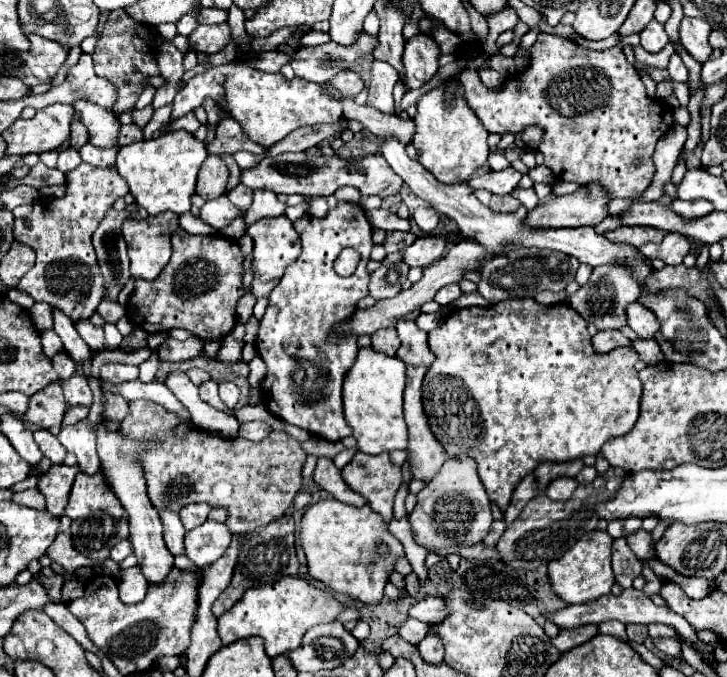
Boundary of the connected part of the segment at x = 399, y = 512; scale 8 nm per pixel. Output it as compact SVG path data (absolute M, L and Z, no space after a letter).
M403 482L403 486L399 488L397 496L395 496L395 518L403 518L407 516L405 512L405 498L409 494L409 482Z

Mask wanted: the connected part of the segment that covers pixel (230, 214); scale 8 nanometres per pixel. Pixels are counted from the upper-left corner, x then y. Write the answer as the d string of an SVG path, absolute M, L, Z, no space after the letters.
M227 196L205 202L205 206L201 208L201 220L215 230L223 230L237 216L239 216L239 210L229 202Z

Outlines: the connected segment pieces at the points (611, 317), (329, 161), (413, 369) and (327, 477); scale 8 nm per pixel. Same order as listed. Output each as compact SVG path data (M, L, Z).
M599 266L593 268L593 274L587 280L587 284L583 284L579 292L569 296L569 306L575 312L579 312L579 316L583 316L587 322L593 322L597 330L619 330L627 324L627 314L625 314L627 304L637 302L639 294L641 294L639 284L627 268Z
M305 152L279 154L279 156L275 156L275 160L261 160L255 168L251 168L251 172L241 174L241 182L251 190L267 188L267 190L273 190L275 194L301 194L305 198L305 202L294 208L285 209L285 215L292 222L309 214L309 204L313 198L317 198L317 196L327 198L327 196L335 194L335 190L341 186L353 186L363 196L379 196L379 198L399 194L401 186L403 186L403 180L393 172L393 168L387 164L387 160L383 160L381 154L367 154L363 158L345 160L337 154L333 154L331 158L327 158L327 156L311 158Z
M407 364L407 384L405 384L403 400L405 400L405 422L409 426L407 452L409 452L409 462L411 462L411 474L417 480L427 480L429 482L439 472L439 468L443 466L443 460L447 458L447 454L445 454L445 448L433 436L433 432L429 428L429 422L427 422L427 416L425 416L425 410L423 410L421 382L423 382L425 372L427 372L427 366L409 366Z
M319 458L317 460L313 480L319 484L319 488L329 492L339 502L347 502L347 504L353 504L353 506L365 506L367 504L367 500L363 496L357 496L355 492L349 490L349 486L341 478L341 470L333 464L331 458Z

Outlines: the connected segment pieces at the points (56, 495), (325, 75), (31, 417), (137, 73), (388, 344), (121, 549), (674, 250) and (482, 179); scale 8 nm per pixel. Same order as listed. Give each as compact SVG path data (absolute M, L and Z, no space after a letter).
M63 464L63 466L51 466L43 476L39 476L37 490L45 496L47 512L51 512L57 518L65 516L65 506L77 472L79 472L77 466Z
M369 34L359 36L359 42L351 48L345 48L335 42L327 42L313 48L313 56L307 56L307 48L299 48L291 56L291 68L295 74L307 82L323 84L331 80L337 72L349 70L353 62L365 54L371 54L377 48L379 40L371 38Z
M55 382L31 396L25 420L47 430L51 426L61 426L65 412L67 412L67 402L61 384Z
M113 10L113 12L109 12L107 22L103 26L103 34L99 36L99 42L97 42L95 52L93 52L95 72L101 78L107 78L111 84L115 84L117 90L119 90L119 98L117 98L117 104L115 104L113 112L123 112L123 110L133 108L135 100L145 90L143 82L149 76L159 74L157 60L155 60L155 54L151 50L151 46L147 42L143 42L135 34L135 28L137 28L137 22L131 20L125 10Z
M385 328L385 330L375 332L371 336L371 348L375 352L383 352L387 356L395 356L395 352L399 348L399 338L397 338L395 328Z
M129 540L119 542L115 548L111 548L111 558L113 558L115 562L125 560L129 554L131 554L131 542L129 542Z
M665 234L663 242L657 244L657 252L651 252L651 244L645 244L641 248L641 252L647 256L647 258L659 258L663 260L665 264L671 264L671 266L677 266L683 262L683 258L691 252L691 242L689 238L685 238L683 234Z
M505 168L501 172L487 172L483 176L473 176L469 180L469 185L477 188L485 188L491 194L509 194L521 180L521 172L513 168Z

